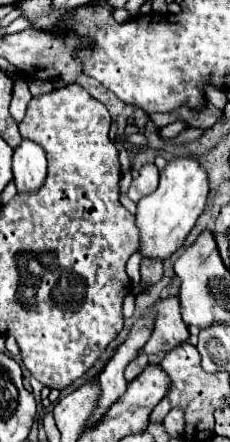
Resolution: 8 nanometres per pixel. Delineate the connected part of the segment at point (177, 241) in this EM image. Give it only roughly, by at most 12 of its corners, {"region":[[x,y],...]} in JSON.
{"region":[[176,157],[138,201],[140,255],[170,259],[208,199],[200,161]]}

